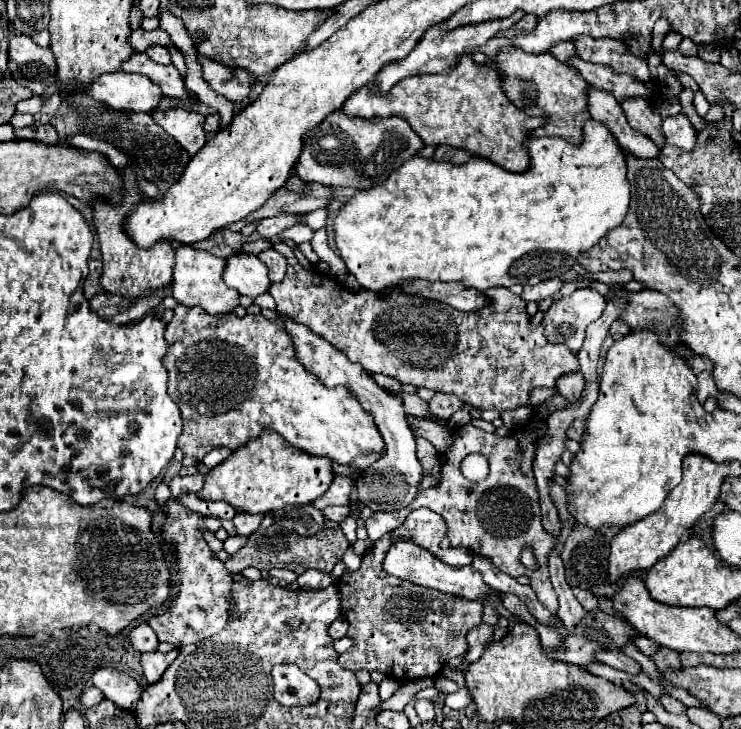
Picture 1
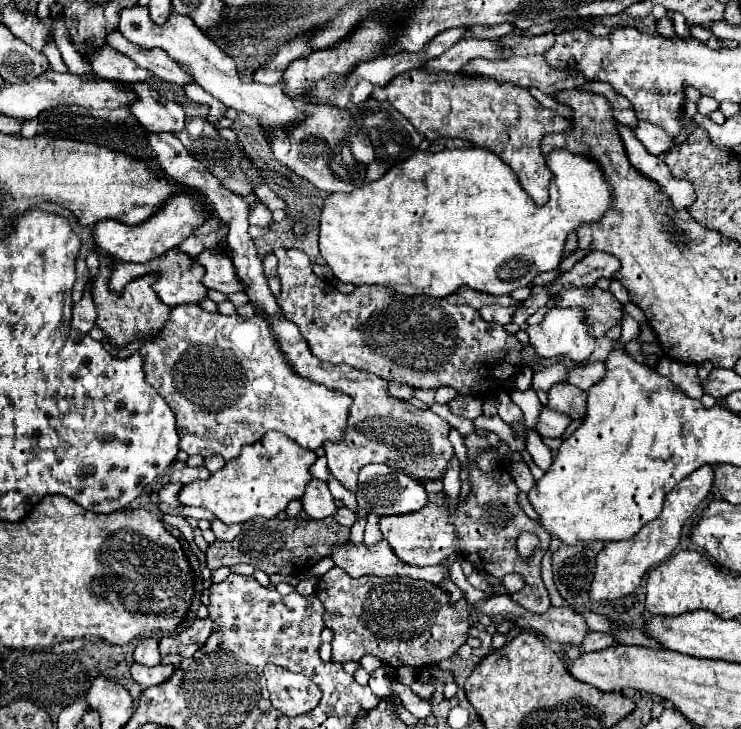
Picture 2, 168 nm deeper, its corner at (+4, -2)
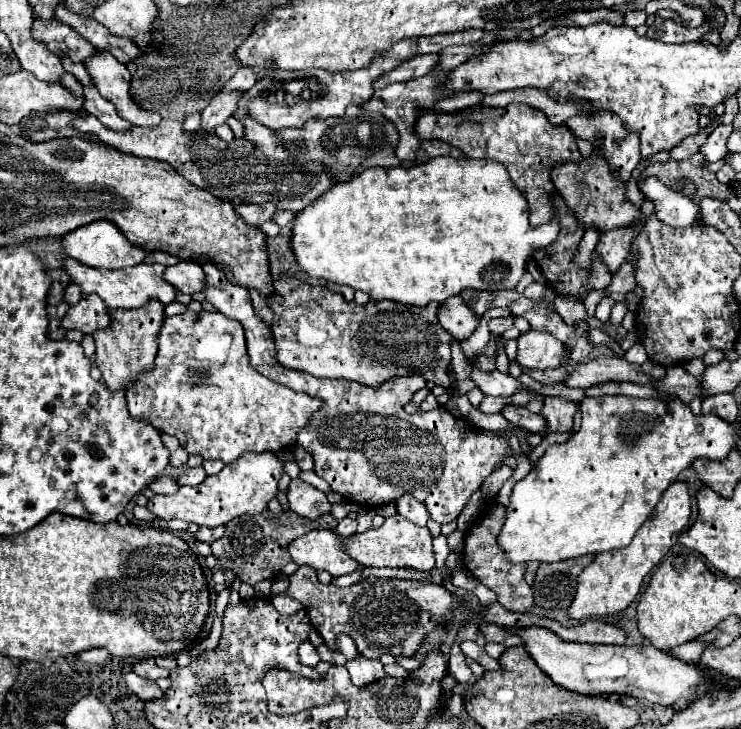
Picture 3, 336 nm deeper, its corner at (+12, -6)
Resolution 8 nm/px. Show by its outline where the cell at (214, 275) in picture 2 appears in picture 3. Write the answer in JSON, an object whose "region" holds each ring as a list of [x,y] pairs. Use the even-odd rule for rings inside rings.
{"region":[[[178,261],[176,265],[166,267],[164,281],[168,281],[178,291],[192,295],[202,289],[204,273],[200,269],[200,263],[196,263],[196,261]]]}

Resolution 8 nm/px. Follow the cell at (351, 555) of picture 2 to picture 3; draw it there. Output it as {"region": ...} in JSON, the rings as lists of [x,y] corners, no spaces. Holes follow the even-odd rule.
{"region":[[[318,529],[290,541],[288,553],[294,563],[310,565],[316,571],[328,571],[332,577],[354,573],[358,563],[344,553],[340,541],[338,533]]]}

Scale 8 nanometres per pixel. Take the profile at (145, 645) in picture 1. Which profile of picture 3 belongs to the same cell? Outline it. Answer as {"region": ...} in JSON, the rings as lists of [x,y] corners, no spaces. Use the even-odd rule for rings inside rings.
{"region":[[[142,659],[134,665],[134,673],[140,675],[140,677],[146,677],[146,679],[160,679],[160,677],[168,677],[168,669],[162,669],[156,665],[154,659]]]}

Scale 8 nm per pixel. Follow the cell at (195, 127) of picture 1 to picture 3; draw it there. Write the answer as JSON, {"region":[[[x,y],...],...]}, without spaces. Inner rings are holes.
{"region":[[[98,49],[90,59],[84,61],[84,67],[88,69],[100,95],[104,95],[116,107],[120,117],[138,127],[154,127],[162,121],[158,113],[144,111],[132,101],[130,71],[112,53]]]}

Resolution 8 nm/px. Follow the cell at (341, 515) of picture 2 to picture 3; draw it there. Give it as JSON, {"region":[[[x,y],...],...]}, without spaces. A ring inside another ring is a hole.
{"region":[[[344,517],[338,527],[336,527],[336,533],[342,535],[342,537],[348,537],[348,535],[354,535],[356,533],[356,521],[350,519],[350,517]]]}

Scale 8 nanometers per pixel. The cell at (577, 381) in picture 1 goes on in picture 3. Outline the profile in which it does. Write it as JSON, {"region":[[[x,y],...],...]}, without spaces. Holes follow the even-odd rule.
{"region":[[[544,397],[544,409],[540,415],[546,419],[546,433],[566,433],[572,429],[572,417],[576,413],[576,403],[562,397]]]}

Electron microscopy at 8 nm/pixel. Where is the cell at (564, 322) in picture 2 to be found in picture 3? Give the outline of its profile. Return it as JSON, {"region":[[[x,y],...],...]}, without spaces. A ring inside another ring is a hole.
{"region":[[[532,329],[518,337],[516,361],[526,371],[556,369],[564,361],[564,355],[564,343],[556,341],[556,337],[552,337],[550,333],[540,333]]]}

